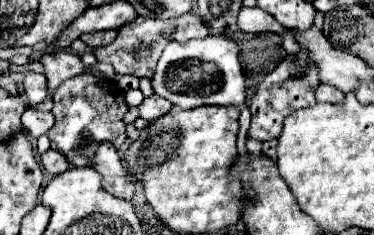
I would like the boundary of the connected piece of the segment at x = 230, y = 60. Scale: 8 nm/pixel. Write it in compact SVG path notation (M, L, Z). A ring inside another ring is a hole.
M208 36L202 40L188 40L184 44L170 42L152 76L154 94L170 100L180 108L196 108L206 104L216 106L236 106L240 108L240 134L238 134L238 154L246 154L246 132L250 126L250 110L246 106L246 84L244 72L238 62L238 46L228 36Z

